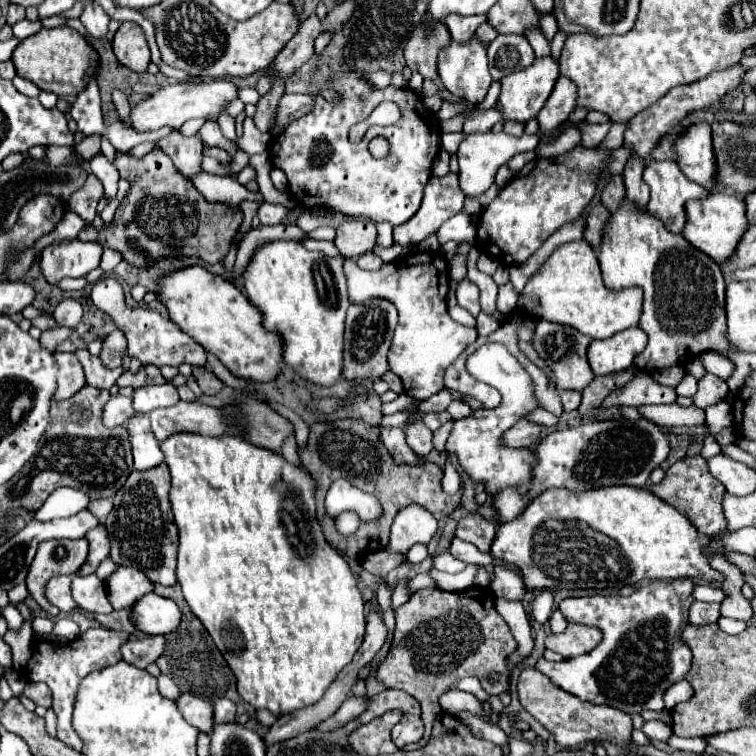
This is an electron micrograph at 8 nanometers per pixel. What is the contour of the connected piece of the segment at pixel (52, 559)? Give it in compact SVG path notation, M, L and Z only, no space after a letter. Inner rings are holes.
M52 539L42 541L38 553L30 565L26 585L30 595L44 607L44 611L56 617L60 611L58 607L50 605L44 599L44 583L56 575L72 575L76 573L88 555L88 541L86 539Z

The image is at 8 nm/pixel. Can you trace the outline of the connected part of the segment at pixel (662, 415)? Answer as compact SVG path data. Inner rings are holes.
M678 403L670 405L642 405L636 407L638 413L660 427L694 427L704 423L704 409L698 409L696 405L690 407L680 407Z

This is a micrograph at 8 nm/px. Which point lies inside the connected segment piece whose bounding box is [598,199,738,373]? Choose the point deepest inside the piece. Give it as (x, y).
(683, 315)

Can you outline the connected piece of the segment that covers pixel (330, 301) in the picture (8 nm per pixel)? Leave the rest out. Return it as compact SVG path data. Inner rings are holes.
M274 241L260 247L248 269L244 271L246 297L260 311L262 325L270 333L282 337L282 359L302 379L320 387L332 387L342 377L344 365L344 317L348 309L346 277L342 273L342 257L330 259L318 251L308 251L300 241Z

